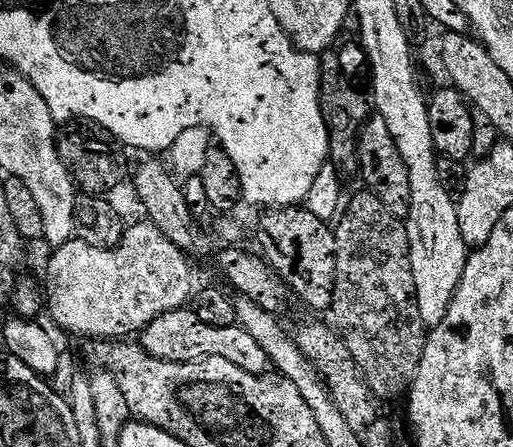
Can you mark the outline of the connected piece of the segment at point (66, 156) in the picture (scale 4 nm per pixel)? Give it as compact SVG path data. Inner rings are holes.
M91 120L68 122L59 129L56 137L56 149L70 174L72 183L86 196L107 197L124 180L124 171L128 168L126 149L100 124Z

